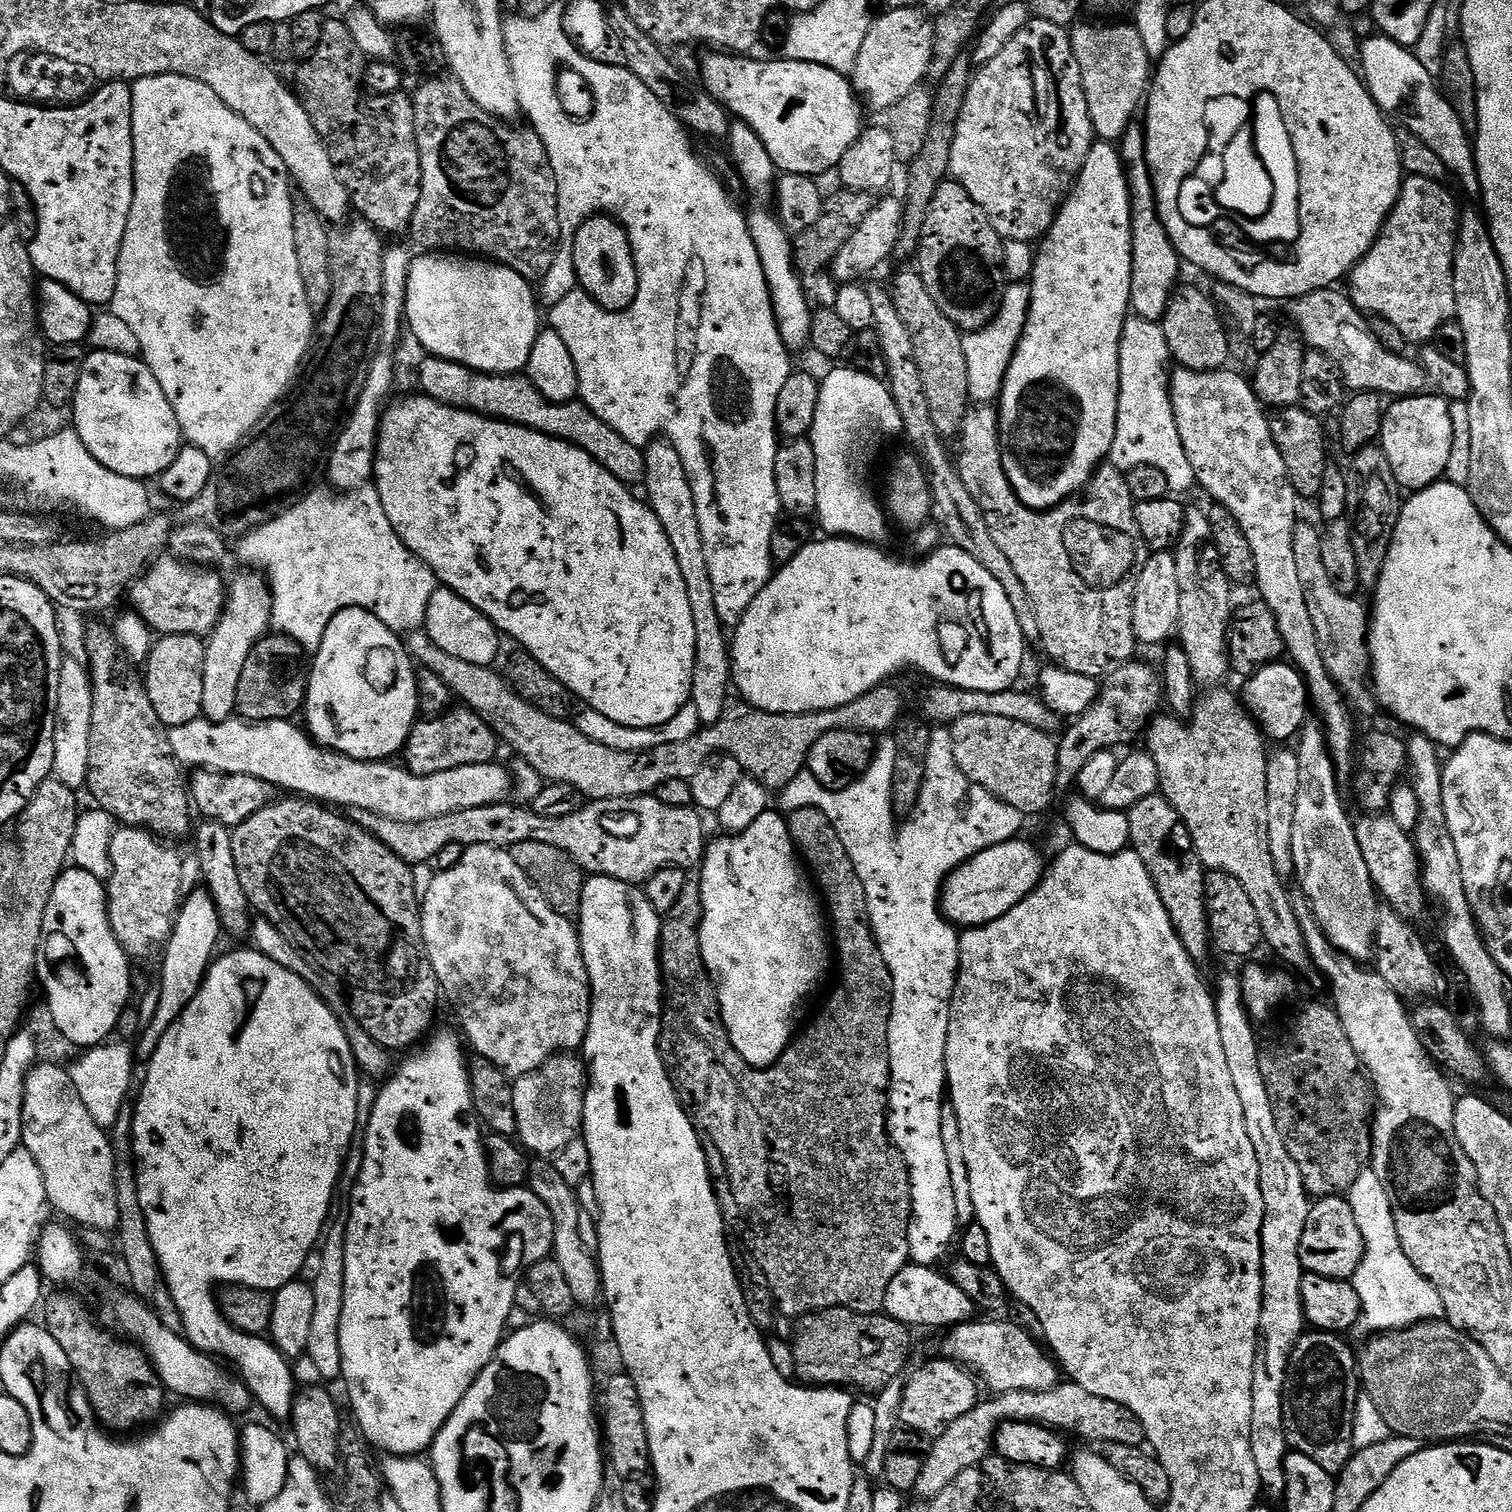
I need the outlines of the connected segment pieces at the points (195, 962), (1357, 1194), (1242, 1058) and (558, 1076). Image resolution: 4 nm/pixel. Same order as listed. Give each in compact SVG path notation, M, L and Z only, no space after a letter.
M206 890L192 892L183 897L182 903L176 913L172 926L172 934L168 937L167 944L163 945L164 965L160 968L158 983L161 986L161 997L158 1010L154 1011L154 1018L150 1024L142 1028L140 1033L140 1045L134 1048L135 1059L147 1062L156 1052L158 1042L174 1026L174 1022L190 1006L192 999L198 994L198 990L204 984L204 975L217 955L216 943L222 937L220 915L214 906L212 895Z
M1365 1167L1358 1178L1354 1178L1346 1199L1354 1214L1354 1222L1358 1222L1364 1243L1364 1257L1350 1278L1360 1299L1359 1331L1367 1334L1398 1332L1402 1328L1421 1324L1424 1320L1441 1319L1444 1316L1442 1298L1435 1286L1422 1274L1418 1274L1410 1258L1406 1258L1398 1230L1394 1226L1392 1203L1390 1198L1386 1198L1386 1190L1372 1167Z
M1224 972L1214 983L1214 999L1218 1014L1218 1034L1222 1034L1222 1050L1226 1050L1226 1063L1230 1070L1230 1078L1234 1082L1234 1090L1238 1090L1238 1099L1242 1102L1242 1118L1246 1118L1246 1134L1254 1145L1254 1154L1258 1157L1258 1178L1262 1186L1262 1314L1260 1315L1260 1338L1256 1341L1256 1361L1254 1362L1254 1386L1252 1387L1252 1409L1250 1410L1250 1450L1254 1450L1254 1466L1258 1466L1260 1487L1276 1498L1283 1497L1286 1484L1284 1460L1290 1451L1288 1439L1284 1433L1284 1383L1288 1377L1288 1363L1294 1346L1306 1331L1304 1307L1302 1306L1302 1278L1304 1267L1300 1264L1300 1243L1302 1230L1306 1228L1306 1218L1310 1207L1310 1193L1304 1185L1302 1172L1294 1158L1290 1158L1290 1150L1282 1142L1282 1134L1278 1134L1277 1123L1270 1102L1266 1082L1260 1069L1260 1049L1256 1044L1254 1021L1248 1014L1244 1004L1244 995L1237 973Z
M579 1055L552 1056L538 1070L515 1077L514 1118L518 1118L516 1136L533 1157L552 1158L555 1152L577 1143L584 1126L584 1089L586 1065Z

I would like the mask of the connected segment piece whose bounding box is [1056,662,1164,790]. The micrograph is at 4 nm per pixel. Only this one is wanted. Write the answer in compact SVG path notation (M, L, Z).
M1125 662L1107 673L1106 679L1099 685L1099 692L1096 700L1085 710L1083 714L1075 717L1072 724L1064 732L1064 737L1059 737L1056 753L1056 787L1073 787L1076 784L1076 775L1090 762L1090 758L1098 752L1115 749L1115 744L1128 744L1131 740L1141 739L1142 733L1147 729L1150 721L1161 711L1164 698L1164 682L1159 671L1156 672L1148 664L1136 664L1137 662Z

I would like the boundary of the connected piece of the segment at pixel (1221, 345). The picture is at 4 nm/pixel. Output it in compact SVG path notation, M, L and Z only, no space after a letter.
M1184 286L1177 287L1176 291L1173 292L1172 297L1170 298L1170 302L1168 303L1168 309L1164 311L1164 319L1162 321L1162 327L1164 330L1164 337L1166 338L1166 342L1168 343L1168 355L1171 357L1173 361L1179 367L1189 368L1190 370L1194 370L1195 372L1214 372L1225 367L1224 364L1228 360L1228 334L1224 330L1223 324L1220 322L1220 316L1222 320L1221 311L1217 308L1217 305L1214 303L1213 297L1211 295L1208 296L1203 292L1200 288L1184 288Z

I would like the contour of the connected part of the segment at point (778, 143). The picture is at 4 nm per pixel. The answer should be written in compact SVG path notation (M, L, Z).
M723 50L713 51L712 56L708 56L700 64L700 76L702 87L712 95L723 108L728 109L729 113L739 123L750 126L750 130L754 130L754 134L758 134L758 138L762 138L762 146L766 146L766 150L770 150L770 158L774 158L777 169L781 173L789 176L811 176L820 178L823 172L828 172L837 167L840 159L846 154L846 150L850 150L850 146L855 142L862 131L862 123L860 124L860 108L862 109L861 101L858 99L855 92L852 91L852 81L843 72L835 72L826 66L818 66L810 62L798 62L797 60L785 60L777 58L777 60L751 60L753 57L748 54L729 54Z

